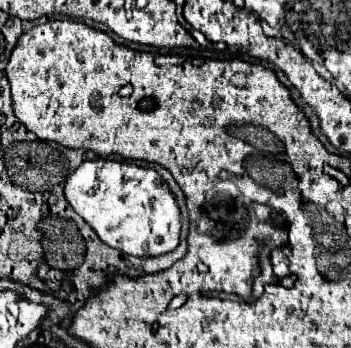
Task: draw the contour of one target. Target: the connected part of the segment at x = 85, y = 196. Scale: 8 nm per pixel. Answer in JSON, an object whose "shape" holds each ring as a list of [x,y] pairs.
{"shape":[[[83,161],[65,183],[65,199],[99,235],[99,239],[135,257],[157,257],[179,245],[181,215],[175,197],[157,171],[125,161]]]}

